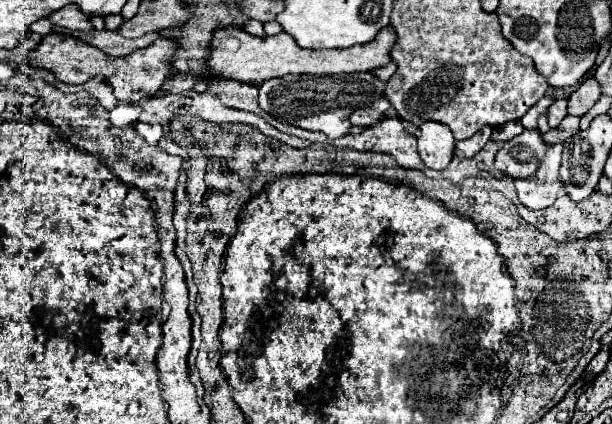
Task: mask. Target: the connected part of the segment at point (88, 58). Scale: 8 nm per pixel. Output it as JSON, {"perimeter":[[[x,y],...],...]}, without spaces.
{"perimeter":[[[48,33],[36,45],[36,49],[32,49],[32,53],[28,53],[28,65],[36,67],[36,69],[52,71],[58,81],[72,83],[72,85],[80,85],[80,83],[88,81],[90,77],[98,75],[112,85],[114,95],[120,101],[140,101],[140,99],[154,97],[156,91],[162,89],[166,77],[170,77],[170,73],[172,73],[170,57],[172,57],[174,49],[176,49],[176,43],[172,39],[158,39],[150,47],[134,51],[128,57],[110,57],[92,45],[78,43],[78,39],[74,39],[74,37],[62,37],[58,33]]]}

